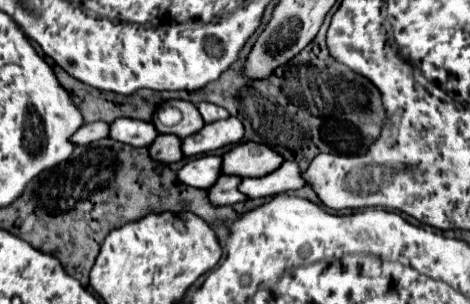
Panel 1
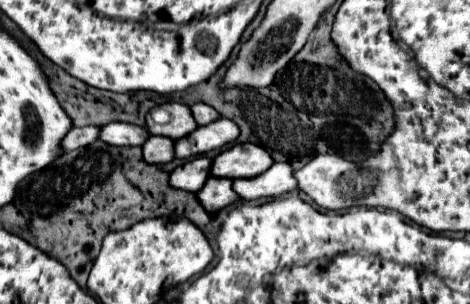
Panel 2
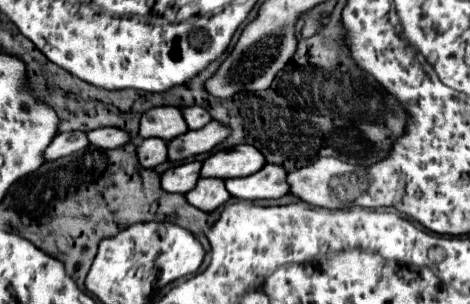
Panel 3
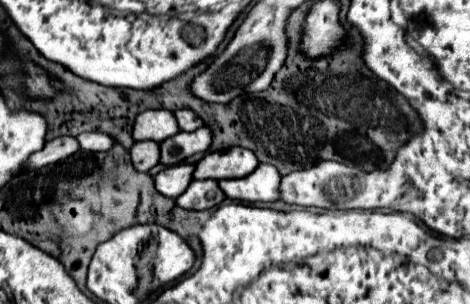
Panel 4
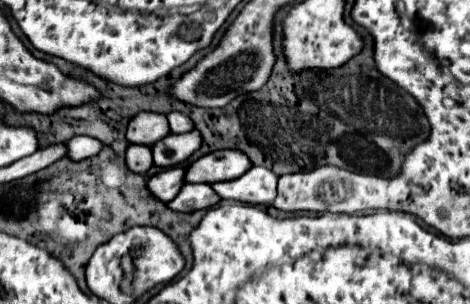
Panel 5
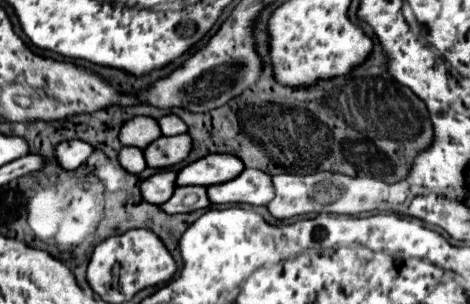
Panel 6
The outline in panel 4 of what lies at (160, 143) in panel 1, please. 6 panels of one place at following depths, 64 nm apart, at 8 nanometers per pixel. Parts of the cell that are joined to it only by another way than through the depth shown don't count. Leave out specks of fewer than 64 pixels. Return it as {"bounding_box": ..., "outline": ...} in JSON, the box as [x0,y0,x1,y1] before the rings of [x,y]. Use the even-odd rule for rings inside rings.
{"bounding_box":[130,140,160,172],"outline":[[[154,140],[136,142],[130,148],[130,156],[132,156],[132,164],[136,170],[148,172],[152,166],[156,166],[160,162],[160,144]]]}

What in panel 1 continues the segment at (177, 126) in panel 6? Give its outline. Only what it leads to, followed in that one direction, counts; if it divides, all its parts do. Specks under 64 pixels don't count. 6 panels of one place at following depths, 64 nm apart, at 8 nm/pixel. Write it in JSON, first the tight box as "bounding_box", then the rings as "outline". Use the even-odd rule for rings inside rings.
{"bounding_box":[198,102,230,124],"outline":[[[200,102],[198,108],[200,108],[200,114],[204,116],[204,122],[206,124],[208,122],[216,122],[216,120],[224,120],[224,118],[230,118],[230,114],[228,114],[226,108],[220,108],[220,106],[212,104],[212,102]]]}

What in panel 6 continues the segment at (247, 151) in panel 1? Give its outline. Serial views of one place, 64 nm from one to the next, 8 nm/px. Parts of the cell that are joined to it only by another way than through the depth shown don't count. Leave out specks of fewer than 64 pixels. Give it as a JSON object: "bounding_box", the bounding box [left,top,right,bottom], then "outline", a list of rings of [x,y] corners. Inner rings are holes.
{"bounding_box":[178,154,244,186],"outline":[[[208,154],[178,172],[178,186],[212,186],[234,180],[244,170],[244,162],[234,154]]]}

